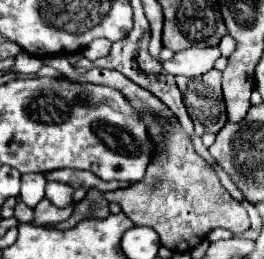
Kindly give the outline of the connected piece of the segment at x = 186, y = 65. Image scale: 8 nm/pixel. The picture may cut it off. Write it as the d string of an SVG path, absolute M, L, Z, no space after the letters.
M190 47L190 49L174 53L174 57L170 61L164 61L162 67L170 75L198 77L198 75L210 71L218 57L220 57L220 49L218 47L206 47L206 49Z

